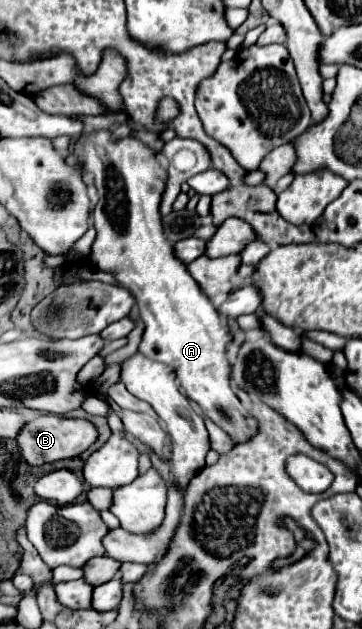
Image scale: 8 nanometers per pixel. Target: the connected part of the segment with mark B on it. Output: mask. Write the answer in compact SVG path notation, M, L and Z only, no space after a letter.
M38 415L34 419L28 419L26 425L22 425L22 433L18 433L16 437L16 445L28 465L40 467L44 463L78 457L82 451L86 451L96 441L96 437L98 433L94 425L84 419L68 419L60 415Z

